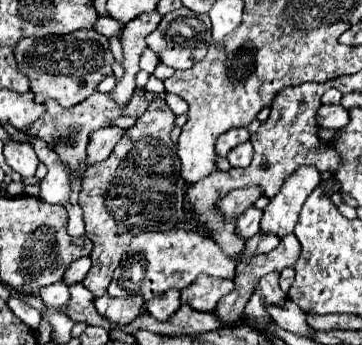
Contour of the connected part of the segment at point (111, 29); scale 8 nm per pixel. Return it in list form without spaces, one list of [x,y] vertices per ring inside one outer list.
[[[98,17],[96,31],[102,33],[104,37],[120,37],[122,25],[120,23],[114,23],[114,19],[110,19],[110,17]]]

